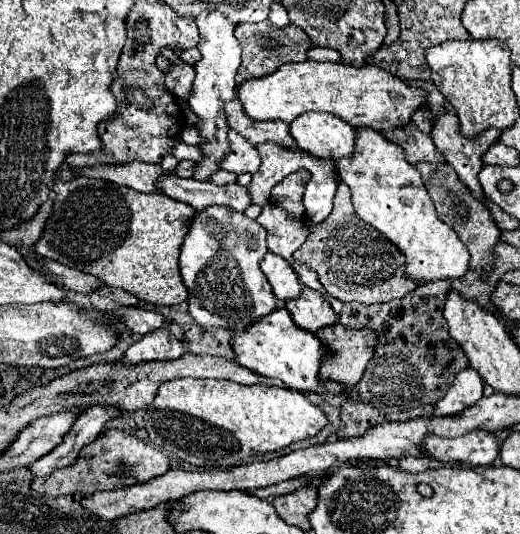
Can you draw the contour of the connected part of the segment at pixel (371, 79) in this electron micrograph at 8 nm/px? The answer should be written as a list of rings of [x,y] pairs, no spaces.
[[[299,62],[283,64],[269,76],[245,80],[237,88],[237,98],[241,100],[243,112],[255,122],[283,120],[291,124],[297,116],[305,112],[329,112],[349,122],[355,128],[373,128],[373,130],[391,130],[403,126],[411,120],[415,108],[425,100],[421,88],[407,86],[401,78],[377,68],[377,66],[345,66],[331,62]]]

